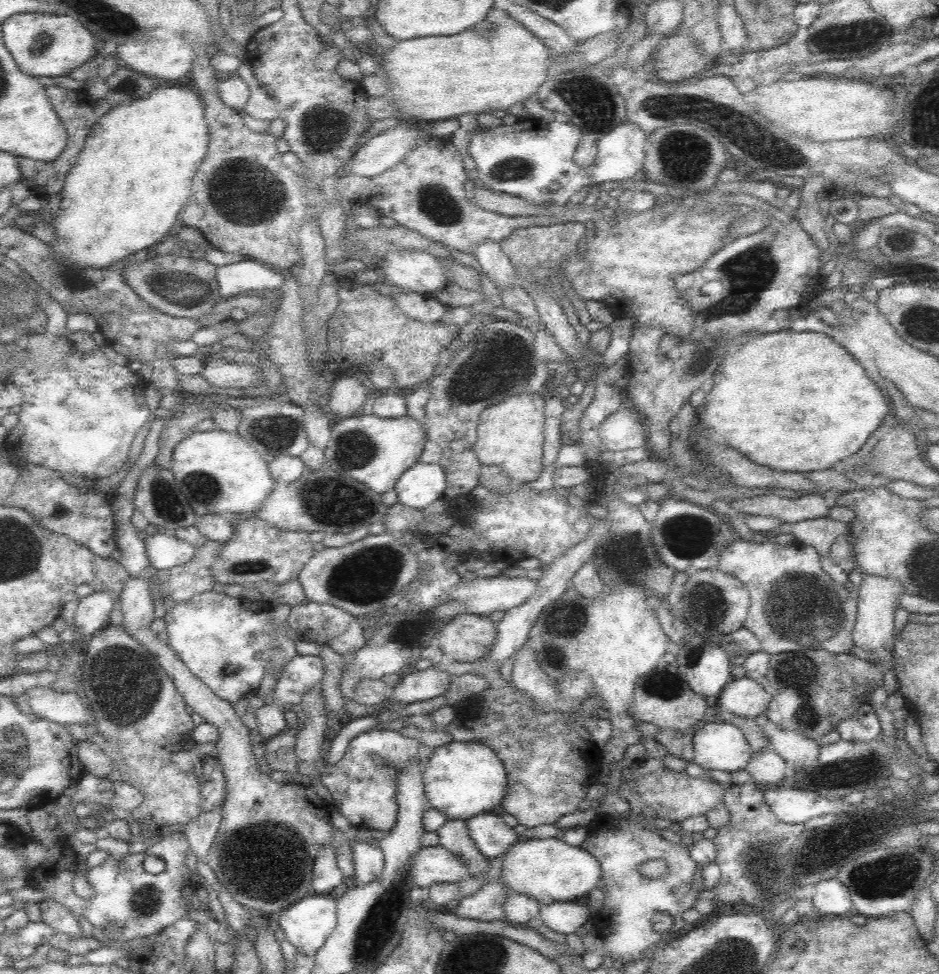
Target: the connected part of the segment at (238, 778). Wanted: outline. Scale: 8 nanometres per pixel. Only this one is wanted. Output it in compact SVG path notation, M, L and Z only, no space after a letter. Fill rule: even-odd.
M150 565L142 574L128 579L119 604L123 615L122 626L158 659L186 704L220 731L215 755L226 779L226 794L221 823L206 861L222 887L240 904L268 914L286 910L304 896L310 896L310 872L313 872L316 853L322 846L331 843L336 829L331 823L332 804L322 799L313 787L274 782L271 775L263 774L258 769L258 759L250 744L251 731L238 717L234 705L214 695L202 680L189 671L168 642L154 634L151 624L155 620L155 605L150 580L156 571ZM266 822L274 828L246 829L258 828L258 824Z

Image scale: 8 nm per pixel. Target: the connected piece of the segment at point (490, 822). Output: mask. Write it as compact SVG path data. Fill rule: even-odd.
M477 814L467 820L467 827L472 840L488 859L506 852L518 837L514 827L506 825L496 814Z

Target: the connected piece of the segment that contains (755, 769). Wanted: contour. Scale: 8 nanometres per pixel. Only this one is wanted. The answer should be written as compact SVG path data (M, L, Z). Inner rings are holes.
M762 749L752 752L751 756L745 770L749 773L750 780L760 782L762 786L776 785L792 774L790 767L777 752Z

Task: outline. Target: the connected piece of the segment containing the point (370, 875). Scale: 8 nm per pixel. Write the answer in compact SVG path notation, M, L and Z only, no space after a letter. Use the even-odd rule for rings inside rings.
M365 836L353 843L354 879L358 884L377 881L385 867L385 856L378 846L366 843Z

